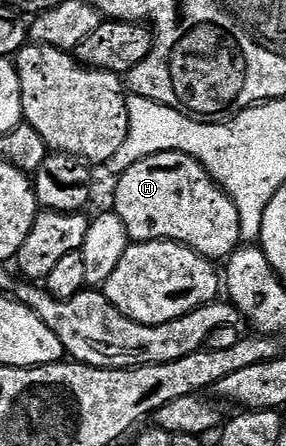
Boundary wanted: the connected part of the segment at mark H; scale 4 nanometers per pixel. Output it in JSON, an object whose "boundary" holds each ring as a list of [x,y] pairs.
{"boundary":[[[176,151],[157,153],[125,169],[125,173],[114,182],[113,210],[117,217],[121,217],[121,221],[125,221],[127,237],[131,243],[169,239],[173,243],[184,243],[185,246],[192,247],[199,255],[212,261],[226,260],[240,246],[241,221],[237,217],[237,205],[233,205],[231,198],[193,157]]]}

